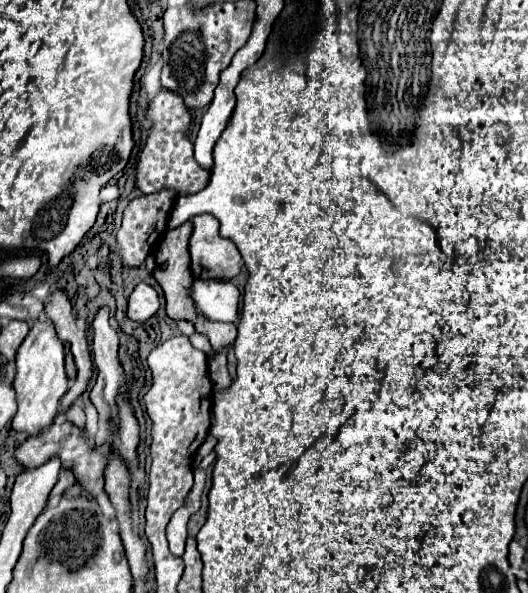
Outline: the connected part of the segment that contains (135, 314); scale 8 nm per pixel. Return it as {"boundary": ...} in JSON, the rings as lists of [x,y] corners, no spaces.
{"boundary":[[[137,284],[129,296],[127,316],[133,322],[147,322],[159,310],[159,296],[149,284]]]}

